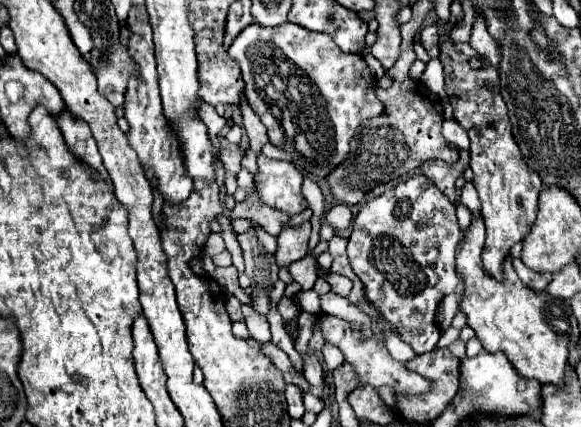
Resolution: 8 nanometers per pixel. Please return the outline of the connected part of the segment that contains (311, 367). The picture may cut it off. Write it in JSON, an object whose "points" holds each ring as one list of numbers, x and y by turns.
{"points":[[308,352,308,354,302,354,302,360,304,360,304,376,306,380,310,382,312,386,312,394,314,396,320,396,322,398,322,386,324,386,324,370,322,370,322,364,320,360,316,358,316,354]]}

